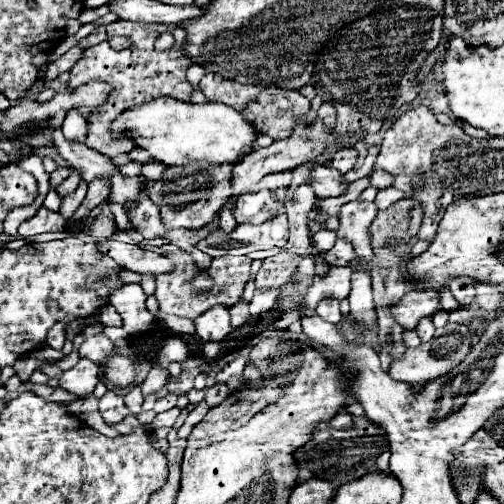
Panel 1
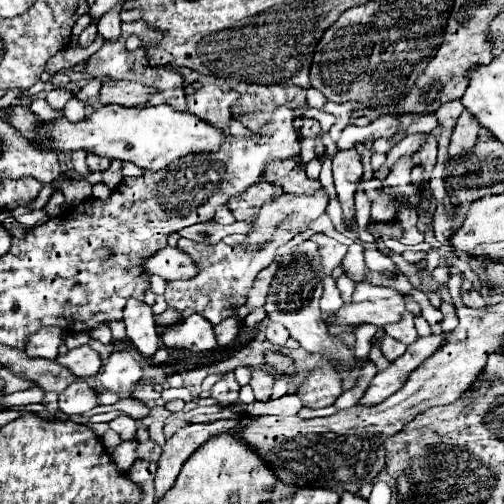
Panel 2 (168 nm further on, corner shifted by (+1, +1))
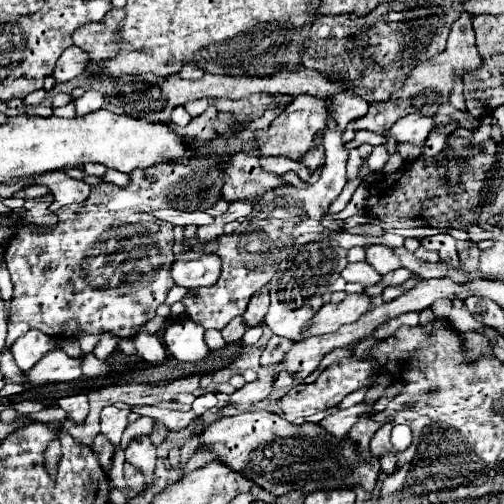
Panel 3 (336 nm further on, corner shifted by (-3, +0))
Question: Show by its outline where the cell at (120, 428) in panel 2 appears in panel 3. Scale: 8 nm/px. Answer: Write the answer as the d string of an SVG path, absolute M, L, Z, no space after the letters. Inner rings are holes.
M148 435L136 437L126 447L126 461L130 461L134 467L138 467L146 475L146 485L152 483L152 471L156 463L156 447L152 445Z

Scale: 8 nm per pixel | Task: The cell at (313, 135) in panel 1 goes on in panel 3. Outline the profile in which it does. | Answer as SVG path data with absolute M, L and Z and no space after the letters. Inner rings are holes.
M406 115L404 119L398 119L398 123L394 123L388 133L384 133L386 139L394 139L400 143L412 143L412 145L420 145L424 143L424 139L428 137L428 133L434 129L434 121L432 117L424 117L424 115Z

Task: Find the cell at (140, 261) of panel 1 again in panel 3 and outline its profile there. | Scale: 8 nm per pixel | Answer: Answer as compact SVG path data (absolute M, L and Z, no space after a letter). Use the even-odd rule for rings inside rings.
M182 251L170 265L170 275L176 285L186 289L210 287L218 281L220 259L214 253L198 253L196 259L188 259L188 251Z

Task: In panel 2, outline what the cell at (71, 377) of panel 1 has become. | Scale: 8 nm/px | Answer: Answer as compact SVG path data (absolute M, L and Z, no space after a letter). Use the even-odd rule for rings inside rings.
M78 378L74 384L70 384L58 398L60 410L68 416L74 414L84 414L88 410L92 410L98 404L98 396L94 390L90 390L90 386L86 384L84 378Z

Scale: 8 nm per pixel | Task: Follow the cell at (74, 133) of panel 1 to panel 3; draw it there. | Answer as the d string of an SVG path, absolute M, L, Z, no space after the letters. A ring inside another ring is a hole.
M86 91L82 97L74 99L74 105L76 105L76 115L82 117L82 115L88 115L92 111L98 111L104 103L104 95L98 93L98 91Z

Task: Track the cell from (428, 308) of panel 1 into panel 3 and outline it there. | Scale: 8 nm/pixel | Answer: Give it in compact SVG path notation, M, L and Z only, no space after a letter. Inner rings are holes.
M354 293L346 295L340 303L326 303L320 307L320 311L310 319L306 325L306 337L312 335L326 335L338 331L338 327L346 323L356 323L362 315L366 315L372 309L372 297L366 293Z

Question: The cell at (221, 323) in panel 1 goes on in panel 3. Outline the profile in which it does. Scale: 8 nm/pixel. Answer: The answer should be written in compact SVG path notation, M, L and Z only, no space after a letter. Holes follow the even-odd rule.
M178 319L170 323L164 333L162 341L168 353L178 361L202 361L210 349L204 341L204 327L192 319Z

